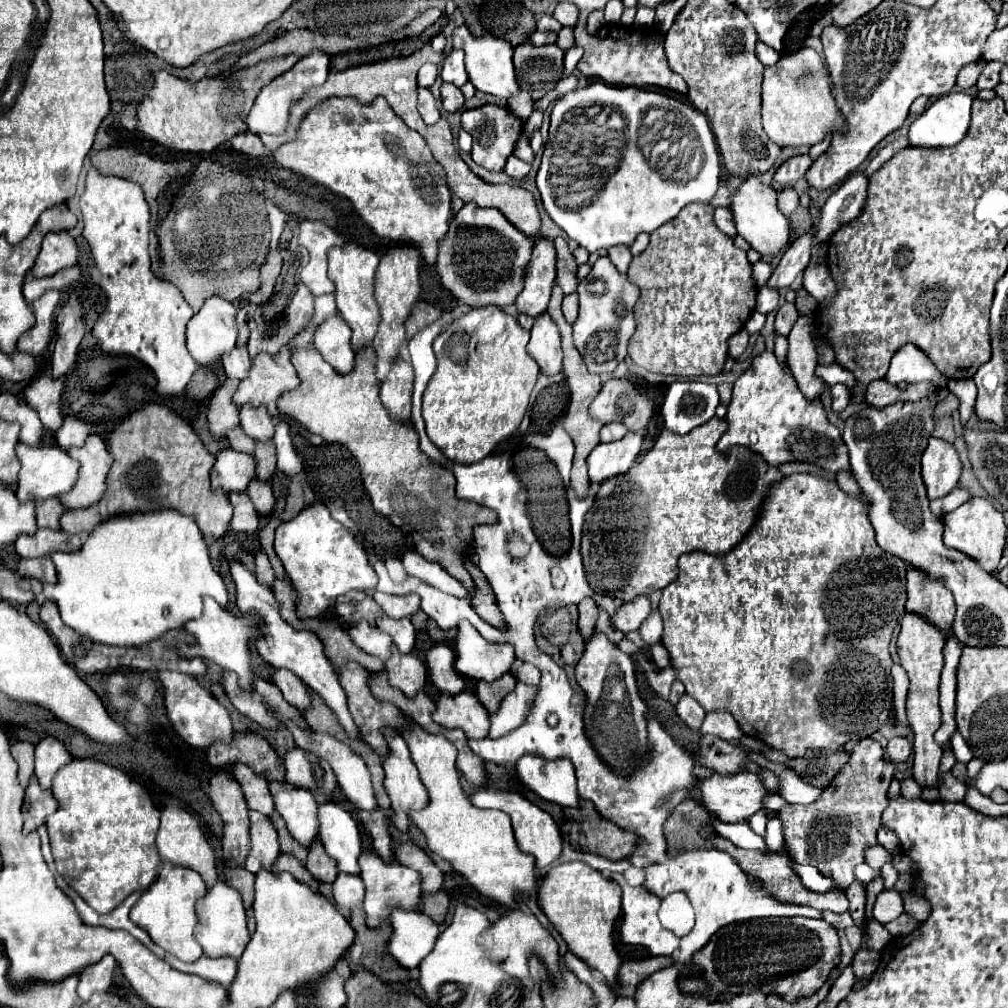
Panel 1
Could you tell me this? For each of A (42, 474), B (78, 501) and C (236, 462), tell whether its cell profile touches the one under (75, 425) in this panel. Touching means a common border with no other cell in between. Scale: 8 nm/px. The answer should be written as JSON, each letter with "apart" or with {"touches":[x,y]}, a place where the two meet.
{"A":{"touches":[61,448]},"B":{"touches":[79,446]},"C":"apart"}

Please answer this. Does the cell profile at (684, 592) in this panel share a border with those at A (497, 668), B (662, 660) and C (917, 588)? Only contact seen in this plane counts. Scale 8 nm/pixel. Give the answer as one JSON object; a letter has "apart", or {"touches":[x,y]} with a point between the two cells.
{"A":"apart","B":{"touches":[668,652]},"C":{"touches":[905,588]}}

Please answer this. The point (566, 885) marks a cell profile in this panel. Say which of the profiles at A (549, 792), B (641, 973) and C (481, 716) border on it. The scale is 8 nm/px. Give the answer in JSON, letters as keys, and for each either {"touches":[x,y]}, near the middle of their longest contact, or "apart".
{"A":"apart","B":{"touches":[618,975]},"C":"apart"}

